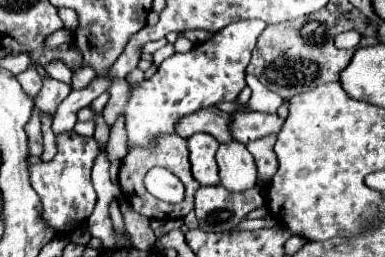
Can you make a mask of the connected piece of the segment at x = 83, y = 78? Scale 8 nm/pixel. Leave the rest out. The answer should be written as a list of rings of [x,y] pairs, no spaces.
[[[90,67],[78,69],[78,71],[72,75],[72,89],[84,89],[92,77],[96,77],[96,73],[94,73]]]

